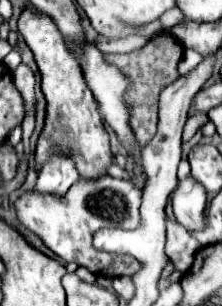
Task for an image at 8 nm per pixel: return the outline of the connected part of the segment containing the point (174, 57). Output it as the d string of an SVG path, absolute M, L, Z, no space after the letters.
M166 32L152 38L142 50L136 50L130 54L104 54L104 60L116 66L130 80L130 88L126 92L126 104L130 110L130 128L138 138L138 142L142 142L142 146L146 146L156 134L150 130L156 130L156 124L158 124L158 96L168 84L180 78L178 62L182 60L182 54L184 54L182 44L176 38L170 38L170 34Z

